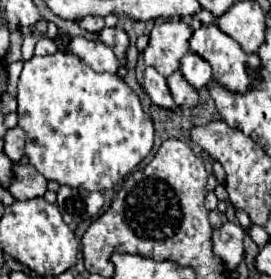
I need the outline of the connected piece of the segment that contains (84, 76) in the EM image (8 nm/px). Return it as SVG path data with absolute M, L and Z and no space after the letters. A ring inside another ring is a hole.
M69 52L33 56L23 62L23 72L17 84L17 104L19 126L27 132L25 154L29 156L29 164L33 164L47 180L71 188L83 188L89 192L113 188L153 148L153 122L145 116L137 94L115 74L95 72L87 62Z

